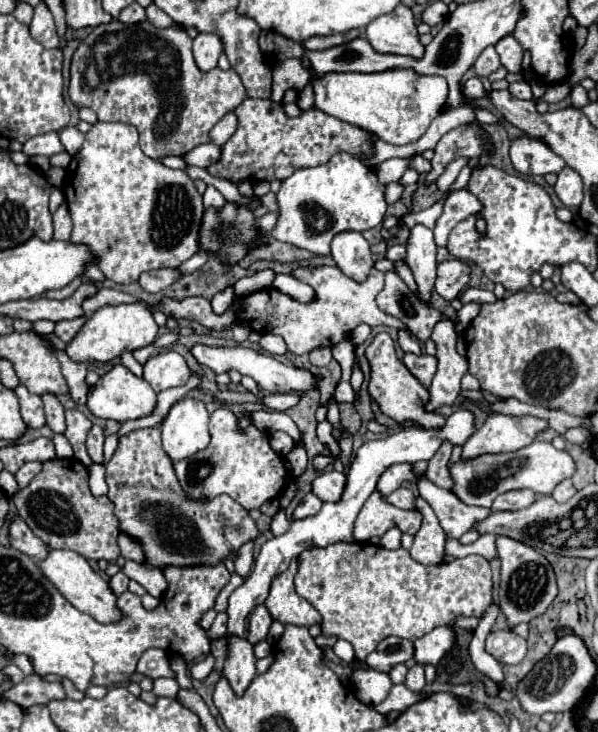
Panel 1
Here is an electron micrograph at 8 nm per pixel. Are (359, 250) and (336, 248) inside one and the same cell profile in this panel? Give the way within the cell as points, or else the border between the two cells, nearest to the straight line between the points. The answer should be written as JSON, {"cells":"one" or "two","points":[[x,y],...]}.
{"cells":"one","points":[[361,244]]}

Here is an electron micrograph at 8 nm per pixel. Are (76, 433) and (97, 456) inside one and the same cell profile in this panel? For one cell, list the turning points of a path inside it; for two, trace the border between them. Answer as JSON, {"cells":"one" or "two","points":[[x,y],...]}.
{"cells":"two","points":[[92,425],[92,428],[91,430],[89,430],[86,439],[88,457],[90,457],[92,463]]}

